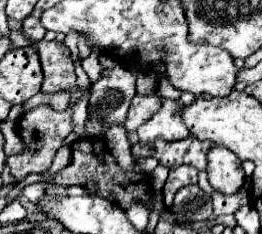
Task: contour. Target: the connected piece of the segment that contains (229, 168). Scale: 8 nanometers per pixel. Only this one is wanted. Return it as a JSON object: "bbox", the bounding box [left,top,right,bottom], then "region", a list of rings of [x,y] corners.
{"bbox":[207,146,245,194],"region":[[[213,146],[207,152],[207,160],[209,160],[209,166],[207,166],[209,182],[221,194],[233,194],[245,182],[241,160],[229,148]]]}

